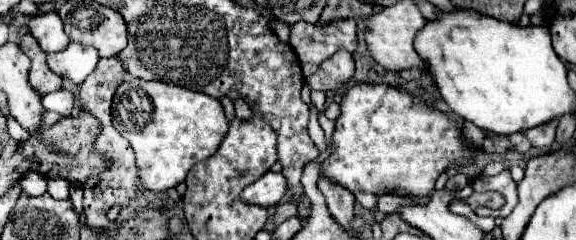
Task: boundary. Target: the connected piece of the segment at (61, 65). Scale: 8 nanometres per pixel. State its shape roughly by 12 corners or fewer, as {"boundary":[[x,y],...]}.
{"boundary":[[69,43],[47,55],[53,73],[81,85],[97,69],[93,47]]}

